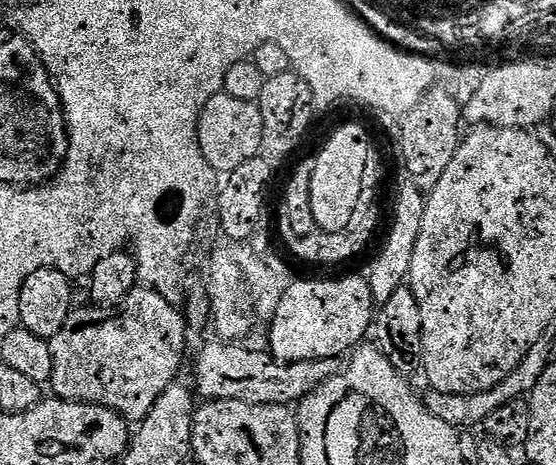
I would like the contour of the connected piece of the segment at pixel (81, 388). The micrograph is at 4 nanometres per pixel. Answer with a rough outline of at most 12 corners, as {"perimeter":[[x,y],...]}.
{"perimeter":[[155,288],[72,310],[50,390],[138,425],[188,320]]}

